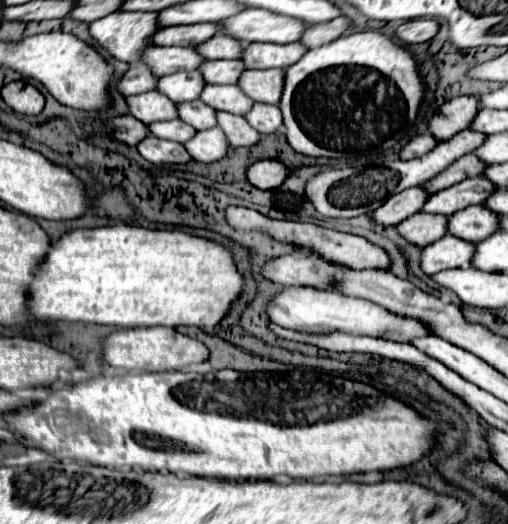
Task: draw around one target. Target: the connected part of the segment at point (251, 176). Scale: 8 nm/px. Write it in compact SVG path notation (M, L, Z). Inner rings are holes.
M260 160L248 168L248 182L260 190L272 190L284 184L290 170L278 160Z

